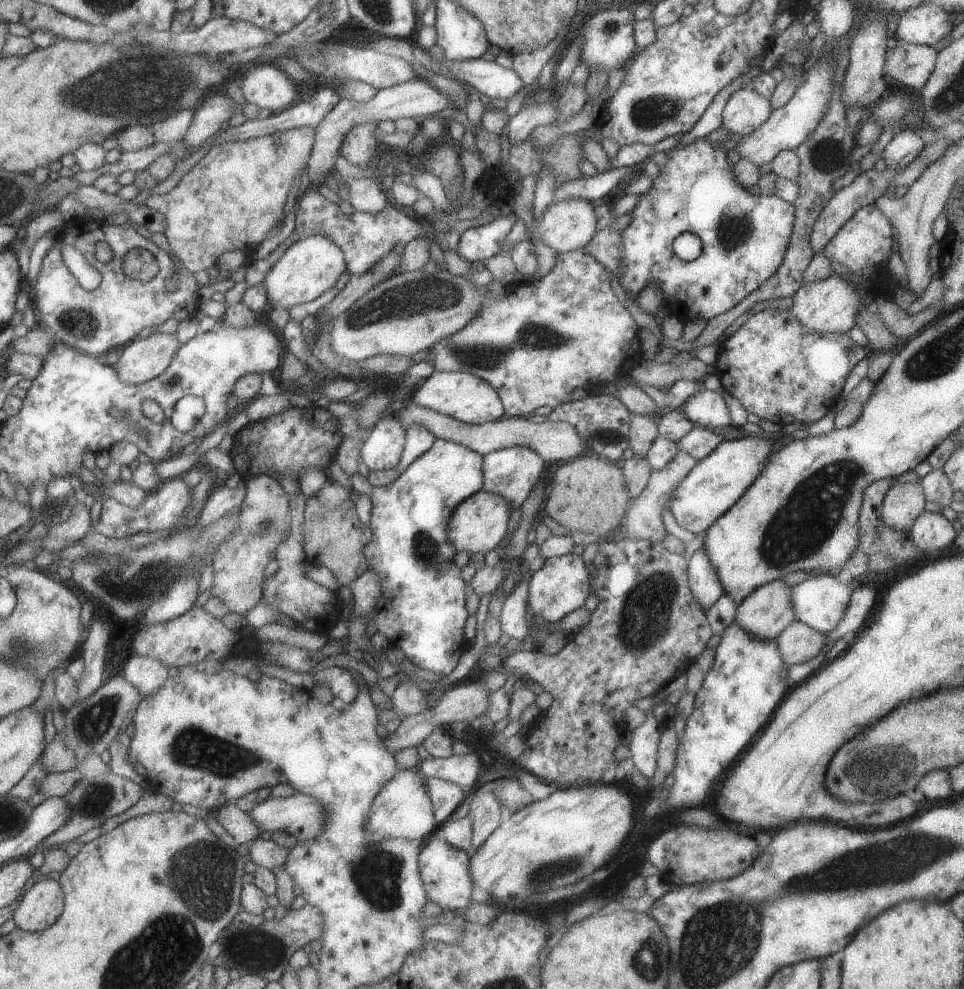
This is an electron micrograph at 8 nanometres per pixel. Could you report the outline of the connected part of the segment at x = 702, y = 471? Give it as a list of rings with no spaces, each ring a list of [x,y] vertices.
[[[746,434],[740,440],[723,441],[711,454],[699,461],[690,474],[678,484],[668,508],[678,525],[694,534],[707,532],[744,495],[744,492],[766,468],[766,458],[772,454],[776,436],[762,438]]]

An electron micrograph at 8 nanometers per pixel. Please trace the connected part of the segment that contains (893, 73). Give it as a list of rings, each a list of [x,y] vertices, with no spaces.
[[[899,41],[895,47],[886,50],[884,76],[920,91],[934,70],[937,55],[938,51],[932,46]]]

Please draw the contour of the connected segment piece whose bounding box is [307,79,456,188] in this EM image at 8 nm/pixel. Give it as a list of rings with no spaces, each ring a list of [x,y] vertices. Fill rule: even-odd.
[[[426,79],[410,80],[396,84],[391,88],[378,89],[378,93],[368,102],[353,102],[343,99],[322,118],[322,122],[315,129],[315,144],[307,163],[310,187],[320,186],[326,181],[326,176],[335,169],[336,156],[340,153],[340,146],[346,138],[346,132],[352,130],[360,122],[395,121],[403,118],[420,120],[438,114],[447,107],[456,107],[455,102],[438,88],[434,88]]]

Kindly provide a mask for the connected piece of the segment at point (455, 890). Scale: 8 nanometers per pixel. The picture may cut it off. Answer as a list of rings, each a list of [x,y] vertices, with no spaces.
[[[433,838],[420,852],[419,858],[420,876],[424,882],[424,889],[428,894],[428,900],[440,905],[444,910],[457,912],[465,911],[472,903],[471,896],[474,882],[470,875],[470,856],[464,850],[454,848],[446,840]]]

